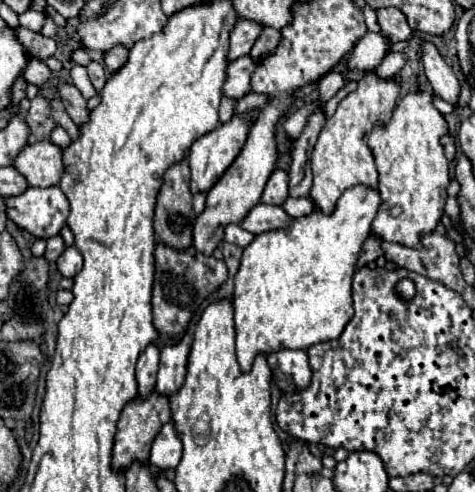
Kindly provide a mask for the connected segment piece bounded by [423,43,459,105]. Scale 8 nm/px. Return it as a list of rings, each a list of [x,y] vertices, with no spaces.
[[[433,43],[423,45],[423,65],[425,65],[425,75],[433,87],[433,93],[439,99],[455,105],[459,101],[459,81],[451,71],[451,67],[437,53]]]

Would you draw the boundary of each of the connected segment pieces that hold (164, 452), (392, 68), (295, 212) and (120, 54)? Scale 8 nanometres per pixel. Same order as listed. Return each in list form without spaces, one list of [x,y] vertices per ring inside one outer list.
[[[167,423],[153,441],[149,461],[151,465],[165,471],[165,469],[173,469],[179,465],[181,453],[183,453],[183,445],[181,445],[179,431],[175,429],[173,423]]]
[[[390,52],[387,59],[383,61],[381,67],[375,68],[373,71],[381,77],[381,79],[391,79],[396,76],[406,64],[407,57],[404,52]]]
[[[287,197],[281,207],[285,209],[287,215],[291,217],[303,217],[303,215],[309,215],[311,213],[311,199],[307,197]]]
[[[121,45],[119,47],[113,47],[105,55],[105,67],[107,67],[107,71],[109,73],[117,73],[117,69],[121,69],[125,65],[127,57],[129,57],[129,51],[125,47],[121,47]]]

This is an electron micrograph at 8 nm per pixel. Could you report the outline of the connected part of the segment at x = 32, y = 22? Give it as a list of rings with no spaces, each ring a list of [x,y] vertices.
[[[27,9],[25,13],[19,15],[19,25],[21,25],[21,27],[27,27],[27,29],[31,29],[31,31],[41,31],[43,23],[45,23],[45,13],[41,13],[41,11]]]

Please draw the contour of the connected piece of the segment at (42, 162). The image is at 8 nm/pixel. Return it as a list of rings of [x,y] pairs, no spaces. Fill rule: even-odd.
[[[39,141],[35,145],[25,145],[13,165],[27,177],[31,187],[51,187],[59,185],[65,169],[61,153],[63,149],[51,141]]]

